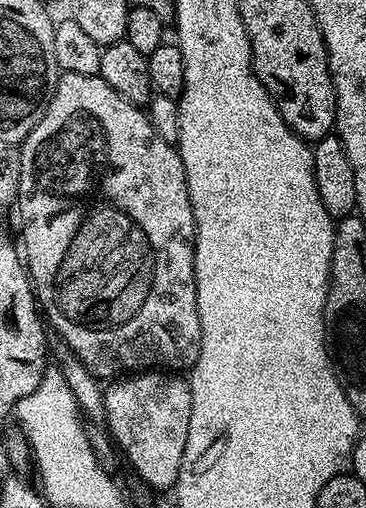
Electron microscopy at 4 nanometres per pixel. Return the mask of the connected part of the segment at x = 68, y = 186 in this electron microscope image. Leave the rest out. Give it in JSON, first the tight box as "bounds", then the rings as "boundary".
{"bounds":[18,72,200,378],"boundary":[[[61,72],[60,77],[56,79],[56,88],[52,91],[52,101],[48,104],[48,109],[44,112],[43,118],[30,130],[30,134],[19,145],[20,157],[22,158],[22,182],[20,183],[20,199],[18,209],[20,208],[20,236],[24,239],[24,248],[22,244],[22,256],[26,261],[28,274],[36,293],[36,299],[47,323],[61,336],[60,340],[84,363],[88,369],[95,374],[97,378],[112,378],[117,375],[119,368],[128,368],[124,370],[190,370],[198,362],[200,357],[200,319],[198,318],[198,298],[196,297],[196,275],[194,274],[194,258],[196,257],[196,223],[194,222],[194,210],[190,206],[190,194],[188,193],[188,183],[186,182],[186,170],[182,166],[176,144],[168,144],[154,130],[152,123],[148,121],[147,111],[141,105],[131,104],[114,86],[110,86],[98,76],[90,74],[70,74]]]}

